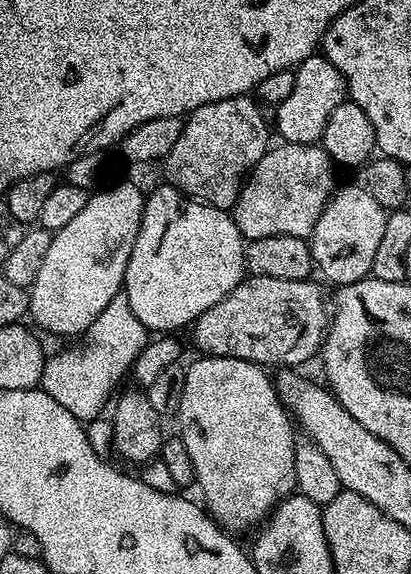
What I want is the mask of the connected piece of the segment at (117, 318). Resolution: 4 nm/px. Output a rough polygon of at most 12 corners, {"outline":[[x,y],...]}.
{"outline":[[122,289],[77,342],[45,358],[39,390],[101,418],[149,341]]}

